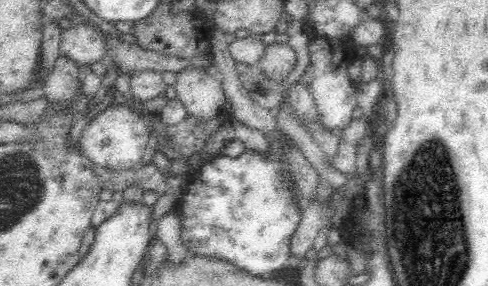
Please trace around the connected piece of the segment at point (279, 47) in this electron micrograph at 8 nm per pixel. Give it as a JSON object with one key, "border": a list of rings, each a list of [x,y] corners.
{"border":[[[288,43],[266,45],[258,62],[259,69],[270,79],[281,83],[294,70],[296,55]]]}

